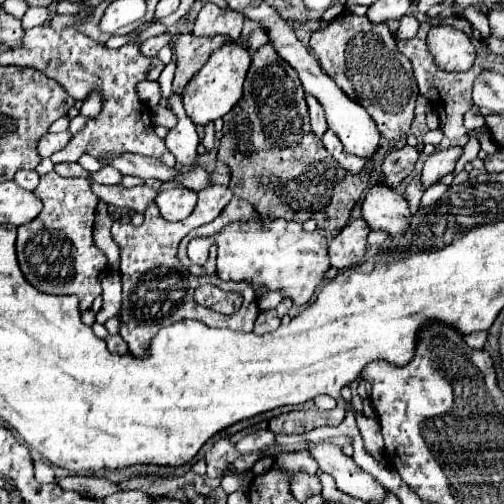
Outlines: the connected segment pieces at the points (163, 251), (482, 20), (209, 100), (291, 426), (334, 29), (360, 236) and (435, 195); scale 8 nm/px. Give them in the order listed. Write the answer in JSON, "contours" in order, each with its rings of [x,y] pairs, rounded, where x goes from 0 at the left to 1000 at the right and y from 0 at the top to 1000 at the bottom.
{"contours":[[[[425,363],[425,371],[409,371],[393,383],[393,403],[389,403],[381,427],[369,431],[365,438],[353,438],[353,442],[325,438],[313,427],[313,411],[306,403],[298,403],[286,419],[286,442],[282,446],[274,446],[274,450],[238,446],[238,442],[222,446],[222,474],[238,490],[238,546],[242,546],[242,613],[234,621],[238,625],[238,669],[254,681],[254,692],[266,704],[286,704],[290,700],[290,685],[298,685],[298,673],[313,661],[317,641],[337,641],[337,629],[381,629],[381,633],[393,633],[393,637],[401,637],[417,649],[452,649],[452,653],[468,653],[468,657],[500,657],[504,637],[512,629],[512,609],[508,609],[508,585],[504,585],[504,577],[496,577],[496,569],[484,569],[484,562],[448,562],[448,565],[456,565],[452,577],[476,581],[484,597],[480,597],[480,609],[464,625],[437,625],[421,613],[409,613],[409,609],[393,605],[385,597],[385,577],[401,562],[440,562],[440,558],[433,550],[385,550],[381,542],[373,542],[373,534],[349,510],[353,482],[361,478],[361,470],[373,466],[373,458],[381,458],[385,450],[417,442],[425,431],[433,431],[440,411],[448,411],[448,403],[456,403],[460,391],[464,387],[448,367]]],[[[925,14],[925,18],[921,18],[921,38],[933,42],[933,46],[956,65],[956,77],[968,77],[968,73],[976,69],[972,46],[968,46],[964,30],[960,30],[952,18],[944,18],[944,14]]],[[[448,85],[437,97],[429,97],[409,129],[389,145],[389,153],[377,157],[361,185],[361,208],[369,216],[369,228],[385,248],[413,248],[417,240],[429,240],[444,232],[464,204],[480,192],[480,169],[488,157],[488,141],[496,133],[496,101],[476,85]]],[[[615,804],[607,812],[563,819],[563,823],[552,823],[544,831],[536,831],[532,851],[548,863],[552,859],[587,863],[587,859],[603,859],[603,855],[615,855],[615,851],[635,847],[635,843],[667,847],[667,843],[679,839],[683,819],[687,815],[679,808],[667,808],[659,815],[635,815],[627,804]]],[[[683,22],[647,58],[631,58],[615,93],[627,105],[635,133],[663,157],[663,165],[706,204],[726,216],[742,236],[750,260],[770,280],[806,272],[821,236],[821,200],[829,192],[829,169],[817,145],[813,121],[790,101],[770,50],[734,46],[726,34],[710,34]]],[[[694,435],[690,446],[655,478],[655,518],[659,518],[659,530],[690,534],[690,530],[710,526],[718,518],[726,494],[730,494],[730,482],[726,482],[730,462],[734,462],[734,450],[722,442],[722,435]]],[[[863,365],[851,371],[847,377],[841,379],[831,407],[831,417],[865,403],[865,399],[869,399],[869,395],[873,395],[873,391],[877,391],[877,387],[881,387],[887,377],[889,371],[885,371],[885,367],[881,365]]]]}

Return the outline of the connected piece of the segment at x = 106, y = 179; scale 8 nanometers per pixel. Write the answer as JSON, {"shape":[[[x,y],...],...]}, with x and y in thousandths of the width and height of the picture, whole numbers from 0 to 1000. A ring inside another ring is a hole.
{"shape":[[[206,331],[202,339],[187,343],[183,355],[190,363],[206,363],[206,367],[230,367],[234,363],[234,339],[226,331]]]}

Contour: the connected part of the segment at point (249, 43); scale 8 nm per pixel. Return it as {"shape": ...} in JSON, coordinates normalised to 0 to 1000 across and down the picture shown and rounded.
{"shape":[[[504,58],[504,62],[500,62],[500,69],[484,81],[484,89],[488,89],[496,101],[508,101],[512,93],[528,89],[528,65],[524,65],[520,58]]]}

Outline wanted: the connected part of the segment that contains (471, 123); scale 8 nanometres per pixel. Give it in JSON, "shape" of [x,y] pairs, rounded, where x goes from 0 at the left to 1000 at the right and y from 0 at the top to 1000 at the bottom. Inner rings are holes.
{"shape":[[[937,212],[925,228],[921,228],[921,248],[929,260],[940,260],[940,256],[952,256],[960,252],[960,232],[952,228],[948,212]]]}

